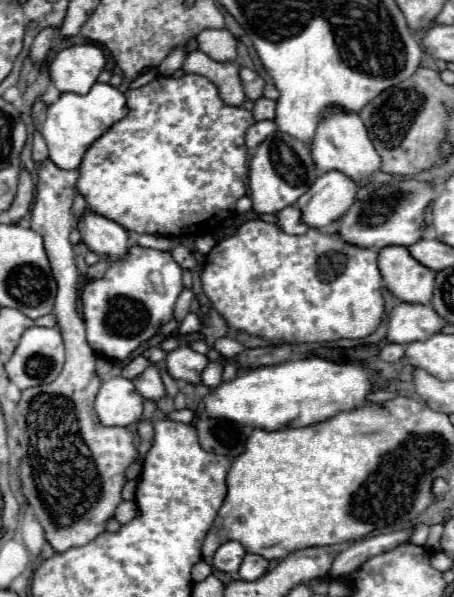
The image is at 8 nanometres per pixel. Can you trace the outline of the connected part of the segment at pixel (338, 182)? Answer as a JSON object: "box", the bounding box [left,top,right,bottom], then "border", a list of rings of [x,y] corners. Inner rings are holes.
{"box":[295,172,357,228],"border":[[[327,172],[295,202],[301,212],[301,222],[309,228],[325,228],[337,222],[355,202],[357,186],[339,172]]]}

